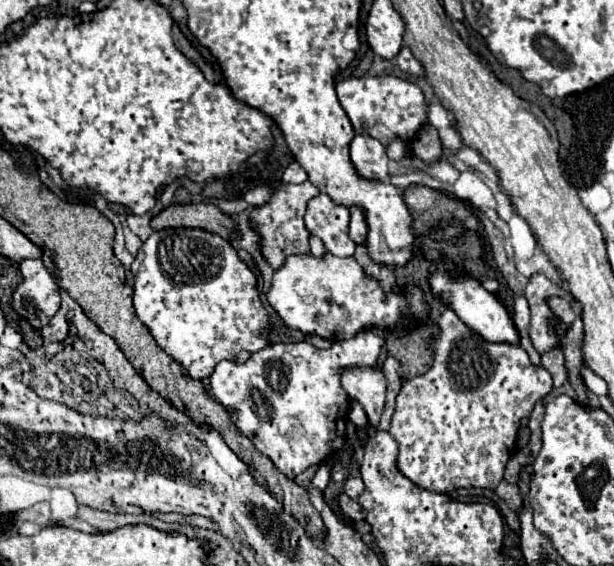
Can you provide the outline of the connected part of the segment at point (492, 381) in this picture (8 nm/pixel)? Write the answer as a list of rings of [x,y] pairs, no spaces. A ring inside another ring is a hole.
[[[445,309],[439,317],[439,329],[439,335],[431,341],[435,351],[433,367],[421,377],[401,381],[401,391],[395,399],[395,413],[387,433],[399,445],[397,469],[419,487],[435,493],[471,487],[495,489],[513,455],[521,421],[529,417],[533,405],[549,395],[553,387],[551,375],[541,365],[533,365],[521,347],[485,341],[471,331],[453,309]]]

